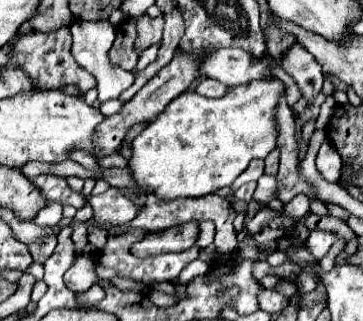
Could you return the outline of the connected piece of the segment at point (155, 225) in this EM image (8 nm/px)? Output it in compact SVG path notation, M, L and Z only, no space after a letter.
M216 193L206 195L204 199L178 199L178 201L172 201L172 203L162 203L154 195L148 195L148 201L146 201L144 209L140 211L140 215L136 215L136 219L132 219L126 227L116 227L110 233L126 231L128 227L142 229L142 231L162 231L162 229L168 229L172 225L182 225L182 223L188 223L188 221L212 221L216 225L216 239L214 239L216 251L230 255L238 247L238 239L236 239L236 233L234 233L234 227L232 227L234 217L236 217L236 213L234 213L230 201L216 195Z

